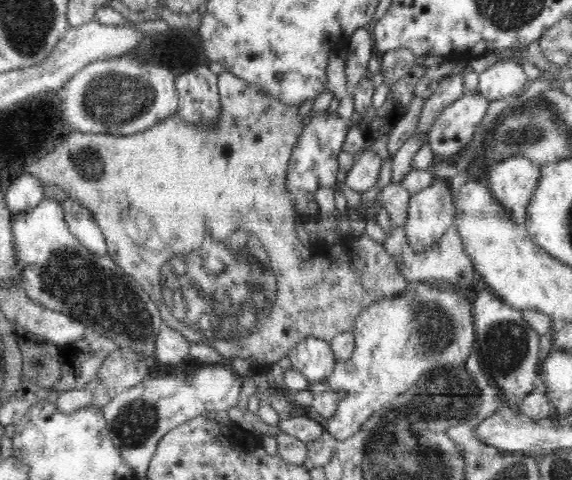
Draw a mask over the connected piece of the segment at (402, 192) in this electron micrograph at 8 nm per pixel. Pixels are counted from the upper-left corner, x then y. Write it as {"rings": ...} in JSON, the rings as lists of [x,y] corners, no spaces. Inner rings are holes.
{"rings":[[[395,178],[377,193],[377,200],[388,213],[391,222],[396,227],[403,227],[408,220],[408,203],[411,194]]]}

